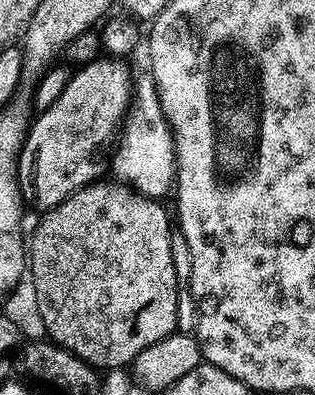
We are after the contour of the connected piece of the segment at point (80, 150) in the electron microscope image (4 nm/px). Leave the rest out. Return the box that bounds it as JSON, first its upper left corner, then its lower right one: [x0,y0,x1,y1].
[17,57,131,212]

